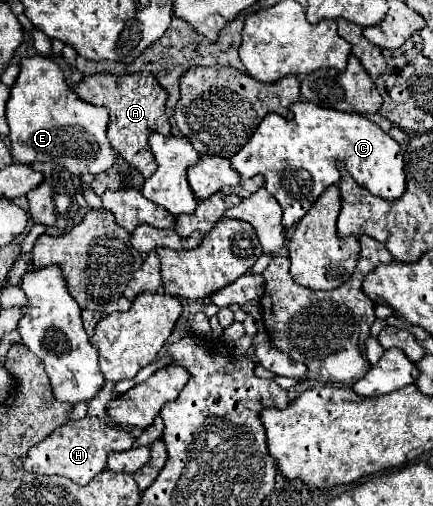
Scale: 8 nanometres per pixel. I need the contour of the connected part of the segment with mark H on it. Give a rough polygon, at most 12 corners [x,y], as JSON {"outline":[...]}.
{"outline":[[86,416],[32,446],[24,468],[88,484],[134,436]]}

